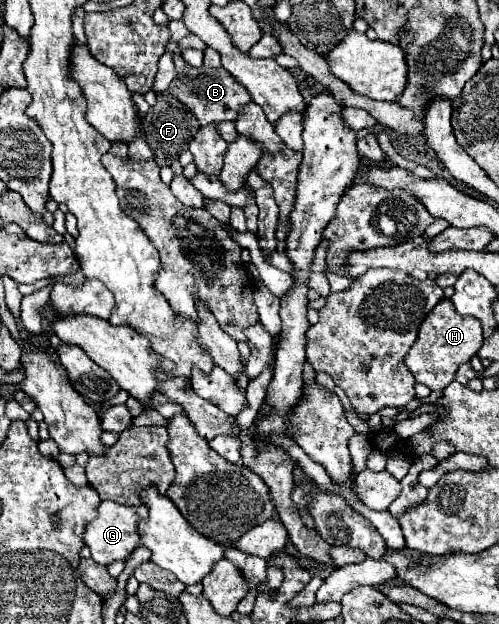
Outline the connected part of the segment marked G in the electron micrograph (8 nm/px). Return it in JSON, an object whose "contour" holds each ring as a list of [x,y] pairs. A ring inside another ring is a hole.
{"contour":[[[101,501],[99,517],[85,527],[85,535],[83,535],[85,545],[91,549],[91,557],[101,565],[109,565],[119,559],[125,561],[141,541],[139,539],[139,521],[143,521],[145,517],[147,517],[147,507],[143,507],[143,505],[127,507],[127,505],[119,505],[115,501]]]}

